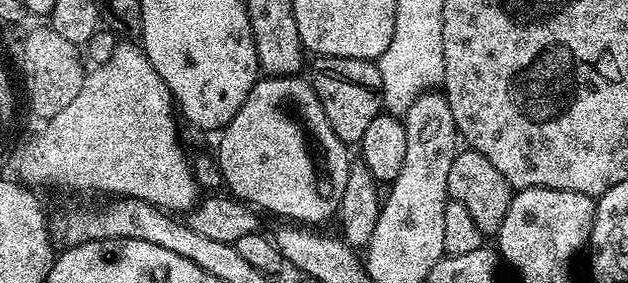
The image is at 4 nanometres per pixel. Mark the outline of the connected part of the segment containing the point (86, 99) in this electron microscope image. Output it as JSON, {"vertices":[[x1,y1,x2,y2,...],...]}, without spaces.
{"vertices":[[119,43,108,63,87,72,80,95,76,95,60,115,45,122,38,129,39,133,24,145,16,165,17,176,27,187,67,185,70,189,99,189,119,198,147,201,174,215,185,214,198,204,200,186,194,177,191,158,186,158,178,142,174,113,176,117,176,102,170,95,170,88,160,79,156,67,152,67,145,49,134,43]]}

